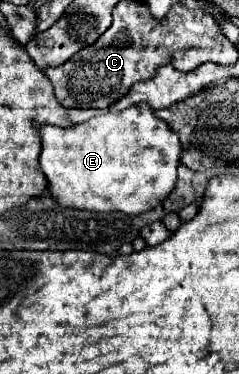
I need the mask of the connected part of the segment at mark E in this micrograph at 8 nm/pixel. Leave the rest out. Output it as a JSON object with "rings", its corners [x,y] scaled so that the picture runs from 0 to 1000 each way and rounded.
{"rings":[[[615,275],[490,302],[448,297],[297,345],[188,334],[172,340],[172,380],[172,452],[205,479],[213,527],[238,532],[255,553],[406,570],[506,564],[531,575],[573,575],[690,537],[741,489],[757,382],[741,372],[741,356],[724,356],[682,318],[657,318]]]}

